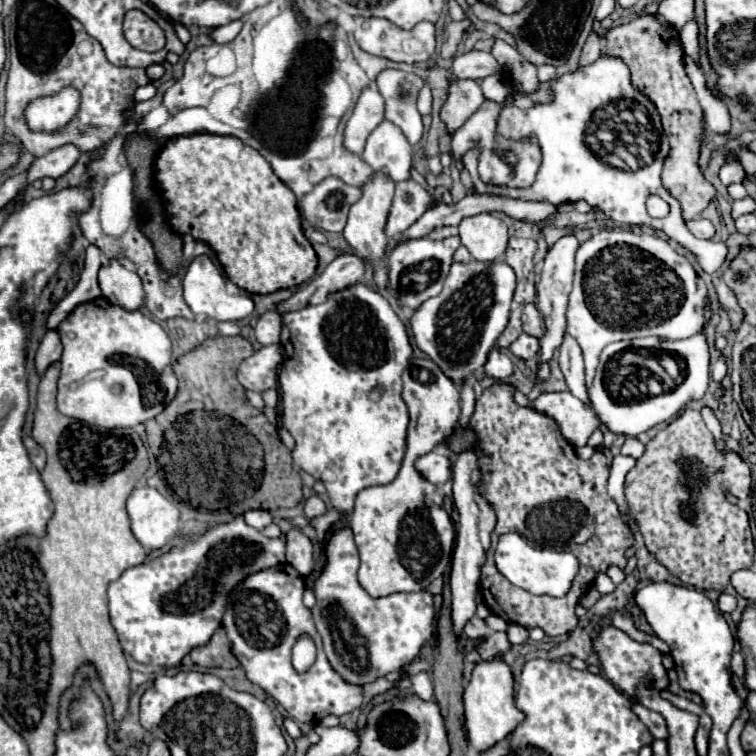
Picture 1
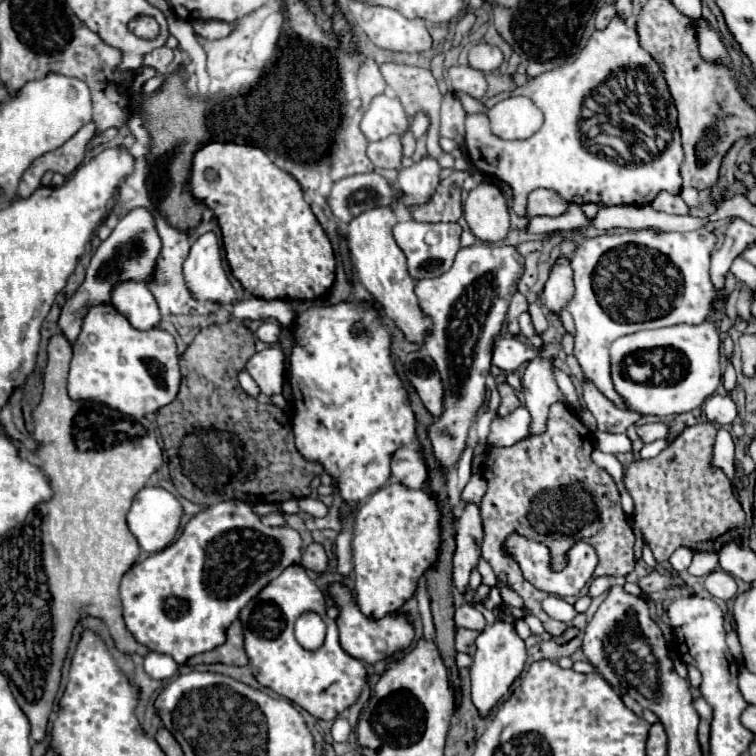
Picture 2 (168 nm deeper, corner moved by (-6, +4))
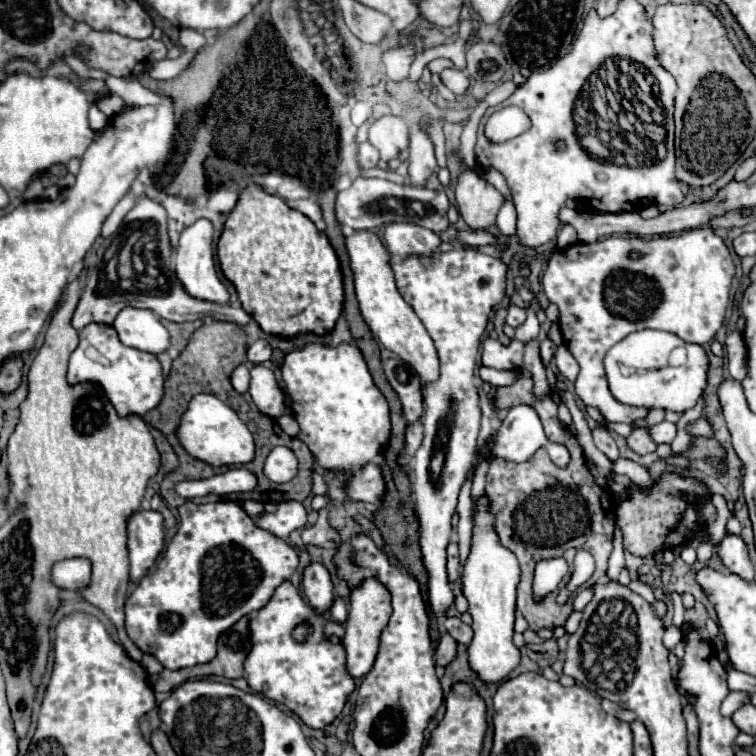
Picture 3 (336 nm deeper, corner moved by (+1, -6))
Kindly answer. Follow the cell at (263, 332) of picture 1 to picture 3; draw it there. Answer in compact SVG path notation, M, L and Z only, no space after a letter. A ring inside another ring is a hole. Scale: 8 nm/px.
M255 340L249 348L247 348L247 360L253 364L263 364L271 358L271 346L267 344L267 340Z

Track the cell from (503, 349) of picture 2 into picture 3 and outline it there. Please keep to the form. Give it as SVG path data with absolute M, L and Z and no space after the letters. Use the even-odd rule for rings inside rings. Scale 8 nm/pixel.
M485 338L481 360L485 366L497 368L497 370L515 370L523 364L523 344L517 340L511 340L509 346L503 346L499 340Z

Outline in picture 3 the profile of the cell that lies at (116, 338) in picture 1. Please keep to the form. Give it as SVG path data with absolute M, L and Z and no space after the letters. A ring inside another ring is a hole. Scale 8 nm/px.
M89 324L79 332L79 346L69 360L69 384L97 382L103 386L107 398L113 402L121 416L139 414L143 416L155 408L163 398L163 372L157 356L123 346L115 328L105 324Z

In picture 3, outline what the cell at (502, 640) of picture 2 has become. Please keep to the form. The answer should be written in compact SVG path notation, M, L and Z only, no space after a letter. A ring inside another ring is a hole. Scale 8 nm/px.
M481 496L473 512L473 536L469 558L463 564L463 574L459 578L461 594L467 598L469 614L473 618L473 642L469 644L469 664L487 684L501 682L519 664L519 648L513 644L513 622L515 622L515 590L521 578L521 568L517 556L499 544L495 532L495 514L491 512L491 502Z

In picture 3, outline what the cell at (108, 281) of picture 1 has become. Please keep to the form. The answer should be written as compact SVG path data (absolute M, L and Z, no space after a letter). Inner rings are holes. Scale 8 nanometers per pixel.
M125 308L115 318L113 328L117 330L125 346L141 352L149 352L157 356L171 346L167 328L159 322L159 318L151 310Z

